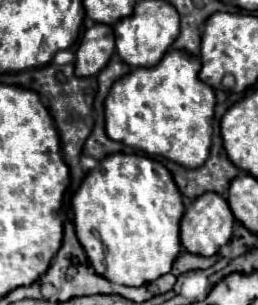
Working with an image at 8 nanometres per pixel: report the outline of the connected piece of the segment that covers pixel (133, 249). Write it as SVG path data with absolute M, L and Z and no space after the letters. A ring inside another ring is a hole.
M111 154L87 172L71 198L75 232L91 266L123 286L143 286L167 274L181 252L179 222L183 200L171 172L157 160L137 154Z

